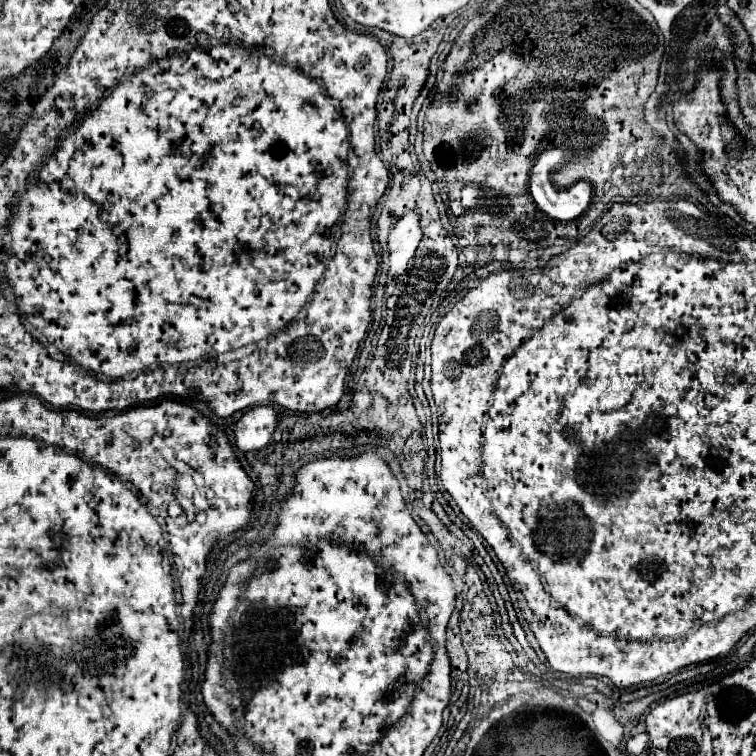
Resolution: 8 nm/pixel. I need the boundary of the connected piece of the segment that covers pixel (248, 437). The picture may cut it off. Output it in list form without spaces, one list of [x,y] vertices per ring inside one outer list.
[[[262,405],[252,407],[240,417],[240,421],[234,427],[234,437],[236,437],[234,445],[242,453],[262,449],[270,441],[276,425],[278,425],[278,415],[274,409]]]

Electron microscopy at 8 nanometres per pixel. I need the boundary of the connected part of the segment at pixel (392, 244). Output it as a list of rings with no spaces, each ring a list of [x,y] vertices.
[[[418,209],[408,211],[398,219],[388,235],[388,249],[390,249],[390,271],[388,277],[400,277],[414,257],[414,251],[422,239],[420,229],[420,213]]]

